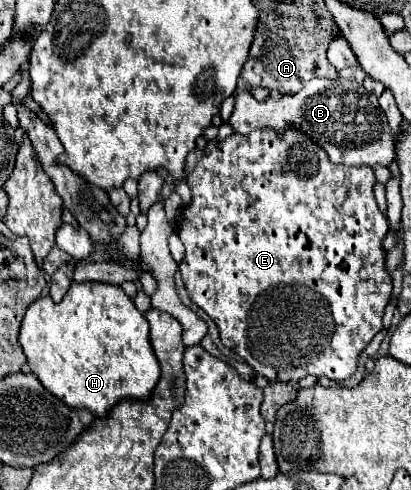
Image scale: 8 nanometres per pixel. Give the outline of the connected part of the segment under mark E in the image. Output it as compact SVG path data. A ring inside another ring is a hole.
M254 130L254 132L248 134L248 136L244 136L244 134L232 134L232 136L228 136L226 140L222 140L222 142L216 146L214 152L206 154L206 156L196 164L194 172L190 174L188 186L192 188L192 202L182 210L182 214L180 214L180 218L178 218L178 236L180 236L180 240L182 240L184 248L186 248L184 260L178 264L180 274L182 274L182 280L184 280L184 284L186 284L186 290L188 290L188 294L190 294L190 300L192 300L198 308L202 308L202 310L214 320L214 324L218 326L222 344L224 344L226 348L230 348L234 354L238 354L250 368L254 368L254 372L262 374L268 382L298 382L298 380L302 380L302 378L308 376L308 374L312 374L312 376L326 376L326 378L330 378L330 380L344 380L344 378L348 378L348 376L354 374L354 370L356 370L356 360L358 360L360 352L362 352L362 350L370 344L370 340L382 330L382 314L384 314L384 308L386 308L386 304L388 304L388 300L390 300L392 280L390 280L390 274L388 274L386 268L384 268L384 258L386 258L386 254L382 252L382 238L388 234L388 222L384 222L384 214L378 210L378 204L376 204L376 200L374 200L374 192L372 192L374 182L376 182L376 178L374 178L372 168L368 168L368 166L332 164L332 162L328 160L328 156L324 154L324 150L320 150L320 146L316 146L316 142L312 142L308 136L300 134L298 130L286 130L284 134L272 134L272 130Z

